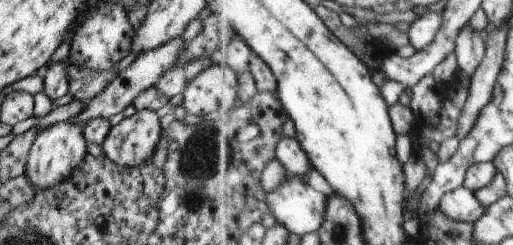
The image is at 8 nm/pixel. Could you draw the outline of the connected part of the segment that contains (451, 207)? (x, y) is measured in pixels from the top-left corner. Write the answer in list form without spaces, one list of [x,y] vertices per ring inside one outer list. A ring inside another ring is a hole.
[[[466,185],[457,191],[447,193],[443,197],[441,208],[447,217],[451,217],[455,221],[464,221],[476,225],[485,216],[487,210],[483,202],[479,201],[478,194]]]

